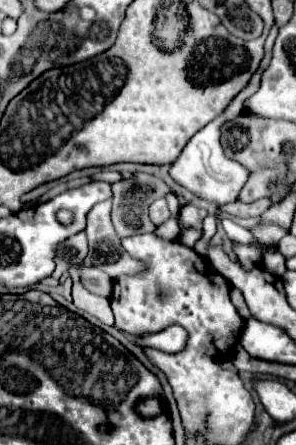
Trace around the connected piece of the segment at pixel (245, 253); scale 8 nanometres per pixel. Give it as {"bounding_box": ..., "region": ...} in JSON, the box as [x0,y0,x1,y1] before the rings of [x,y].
{"bounding_box":[234,242,274,270],"region":[[[234,242],[234,254],[240,262],[240,266],[244,266],[244,270],[254,270],[256,266],[262,264],[262,258],[266,252],[270,252],[274,246],[264,246],[264,244],[240,244]]]}

